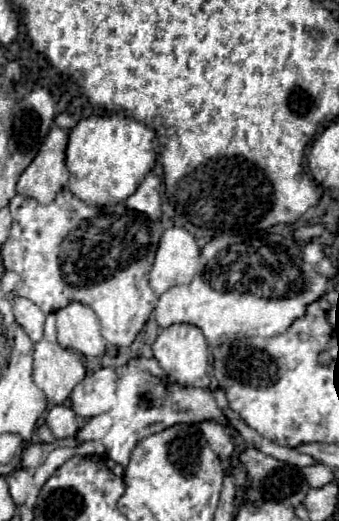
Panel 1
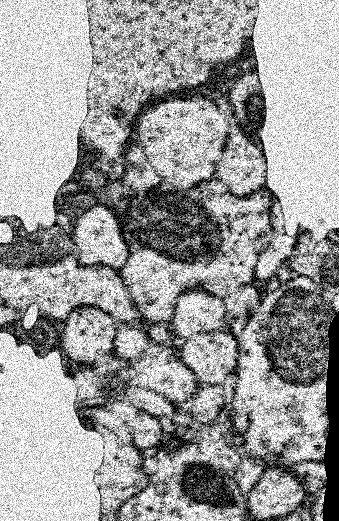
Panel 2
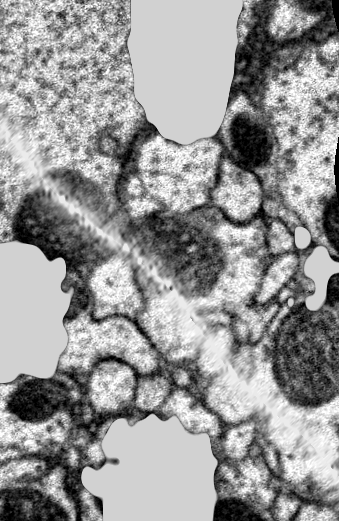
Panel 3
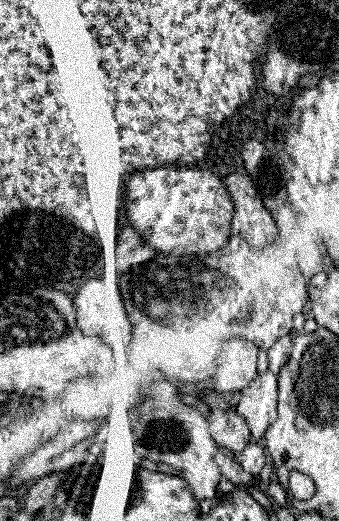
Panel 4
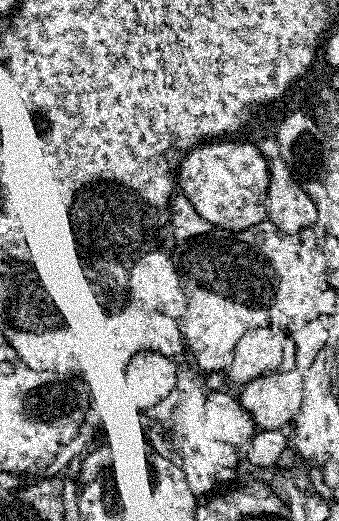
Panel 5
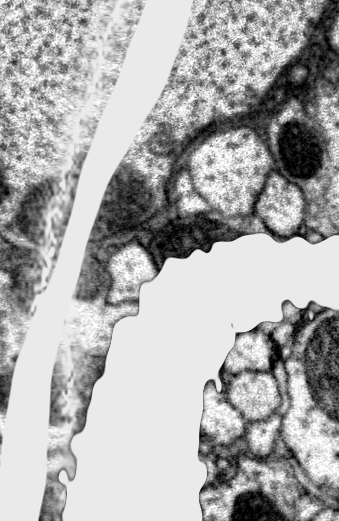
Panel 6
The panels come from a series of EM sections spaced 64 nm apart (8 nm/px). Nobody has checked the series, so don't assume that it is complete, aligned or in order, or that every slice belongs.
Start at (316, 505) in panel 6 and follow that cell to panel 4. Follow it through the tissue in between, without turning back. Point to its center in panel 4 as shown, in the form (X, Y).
(287, 520)

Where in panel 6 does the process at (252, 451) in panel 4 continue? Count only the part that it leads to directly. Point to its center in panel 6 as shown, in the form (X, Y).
(260, 437)

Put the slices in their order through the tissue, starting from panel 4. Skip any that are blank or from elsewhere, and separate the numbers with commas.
4, 1, 5, 2, 3, 6

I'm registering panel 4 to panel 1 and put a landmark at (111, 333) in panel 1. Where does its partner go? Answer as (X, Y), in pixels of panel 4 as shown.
(204, 370)

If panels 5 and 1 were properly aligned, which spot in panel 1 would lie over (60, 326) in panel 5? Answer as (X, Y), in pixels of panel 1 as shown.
(244, 292)

